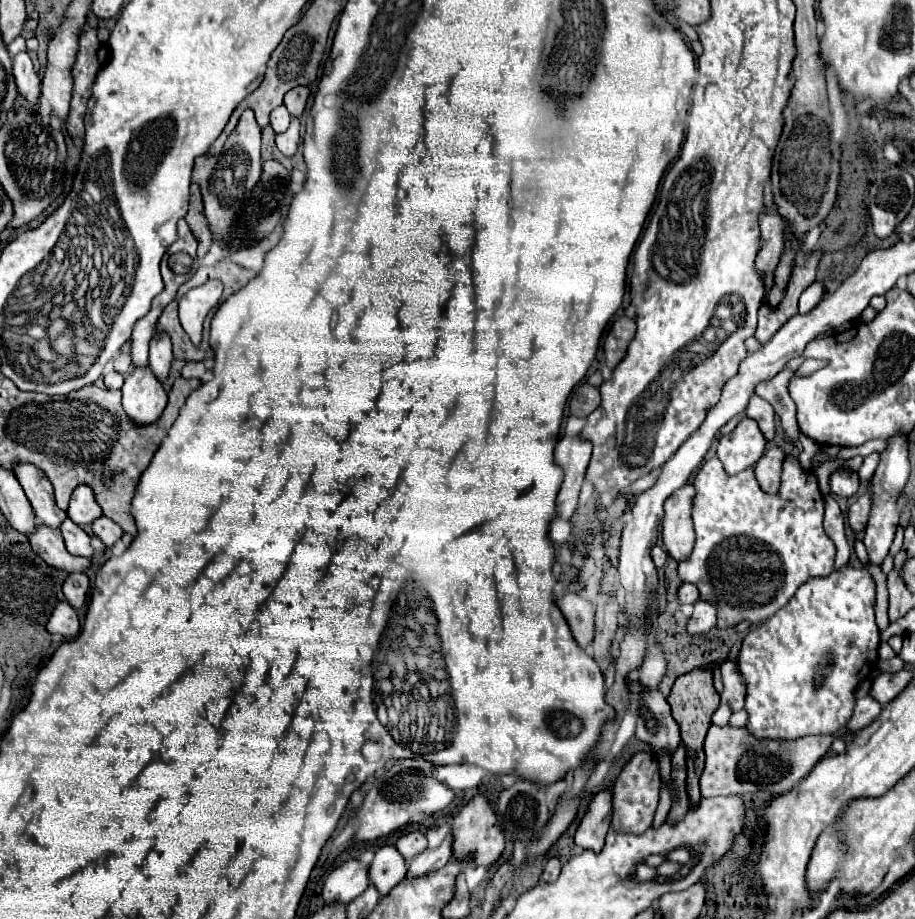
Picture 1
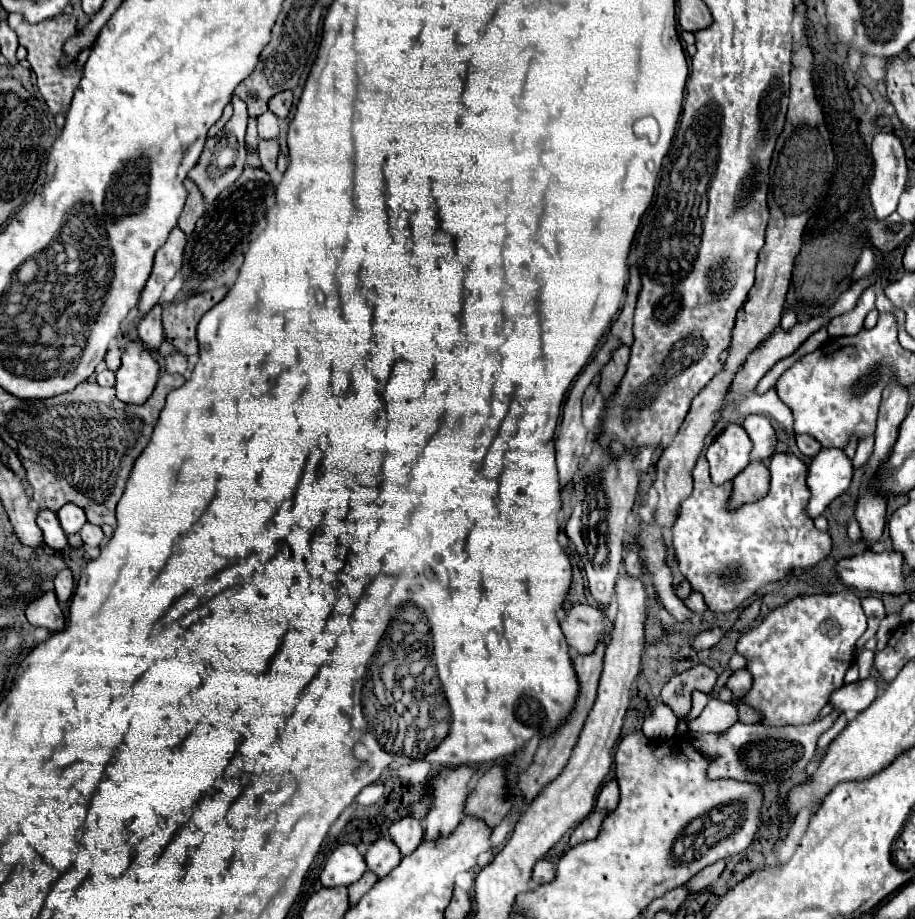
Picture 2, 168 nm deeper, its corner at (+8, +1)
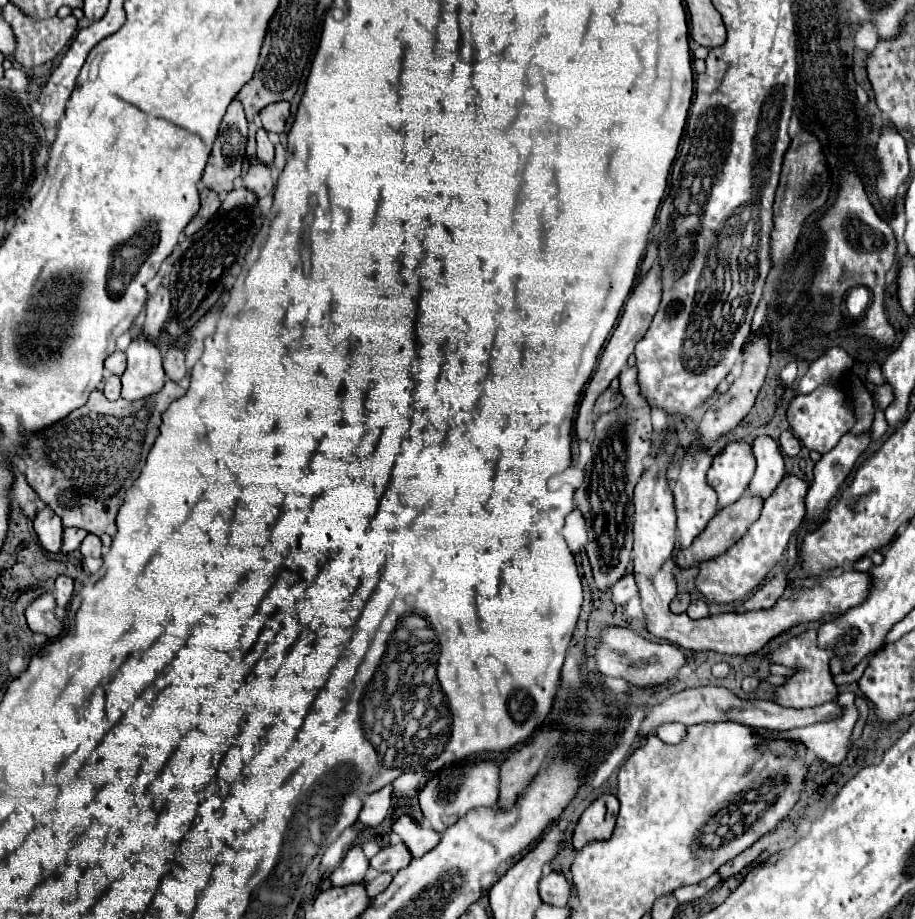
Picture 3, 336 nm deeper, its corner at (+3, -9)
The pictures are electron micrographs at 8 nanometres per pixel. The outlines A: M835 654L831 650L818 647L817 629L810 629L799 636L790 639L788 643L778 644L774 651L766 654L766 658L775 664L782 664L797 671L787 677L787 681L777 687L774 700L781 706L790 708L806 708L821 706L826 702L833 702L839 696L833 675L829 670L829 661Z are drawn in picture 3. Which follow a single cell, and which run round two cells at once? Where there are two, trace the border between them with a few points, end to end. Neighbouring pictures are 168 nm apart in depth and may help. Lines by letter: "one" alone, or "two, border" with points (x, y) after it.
A: one

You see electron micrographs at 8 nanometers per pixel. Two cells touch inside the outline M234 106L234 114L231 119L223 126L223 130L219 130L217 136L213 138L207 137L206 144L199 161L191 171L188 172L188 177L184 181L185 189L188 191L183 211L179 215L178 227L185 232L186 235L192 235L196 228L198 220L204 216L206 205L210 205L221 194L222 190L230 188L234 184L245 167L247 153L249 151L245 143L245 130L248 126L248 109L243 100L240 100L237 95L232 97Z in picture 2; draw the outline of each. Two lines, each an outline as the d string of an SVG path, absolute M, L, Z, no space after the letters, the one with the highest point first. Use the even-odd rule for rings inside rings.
M237 95L232 97L234 106L234 114L231 119L223 126L223 130L219 130L217 136L213 138L207 137L206 144L199 161L191 171L188 172L190 178L195 185L198 186L206 205L210 205L221 194L222 190L230 188L234 184L245 167L247 153L249 151L245 143L245 130L248 126L248 109L243 100Z
M187 177L184 181L185 189L188 191L183 211L179 215L178 227L185 232L186 235L192 235L196 228L198 220L204 216L206 211L206 202L199 191L199 188L193 181Z

